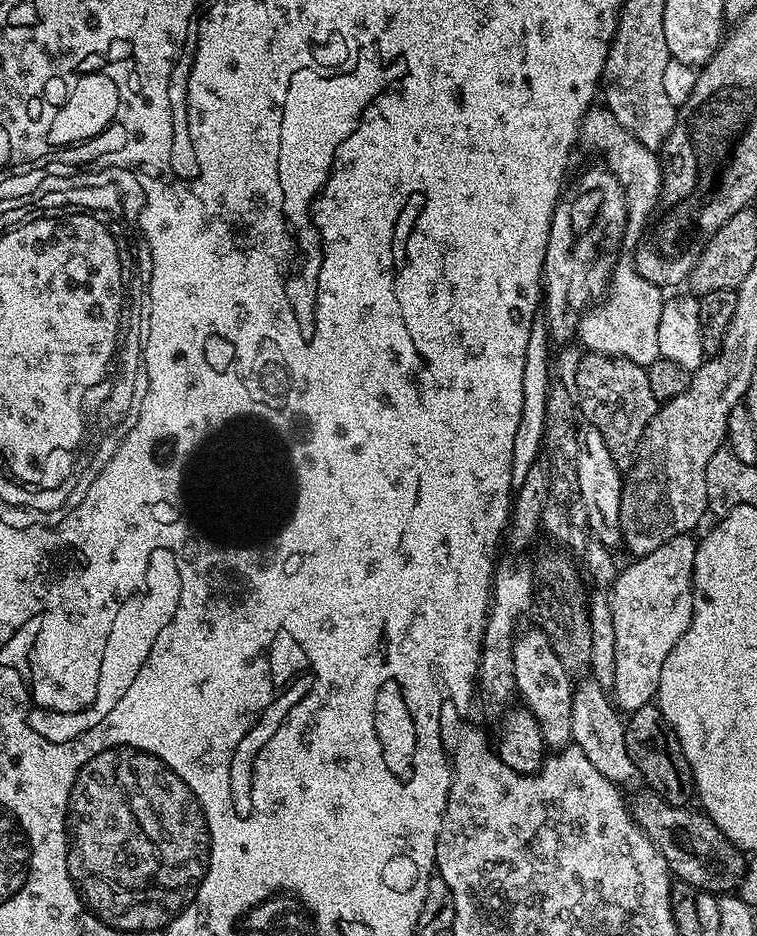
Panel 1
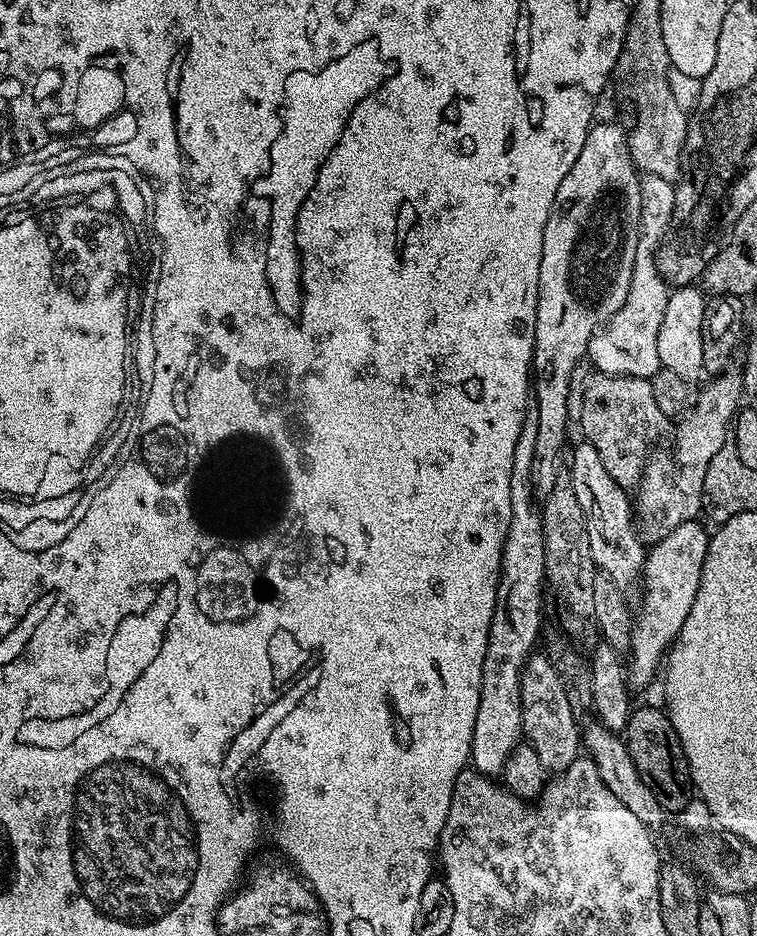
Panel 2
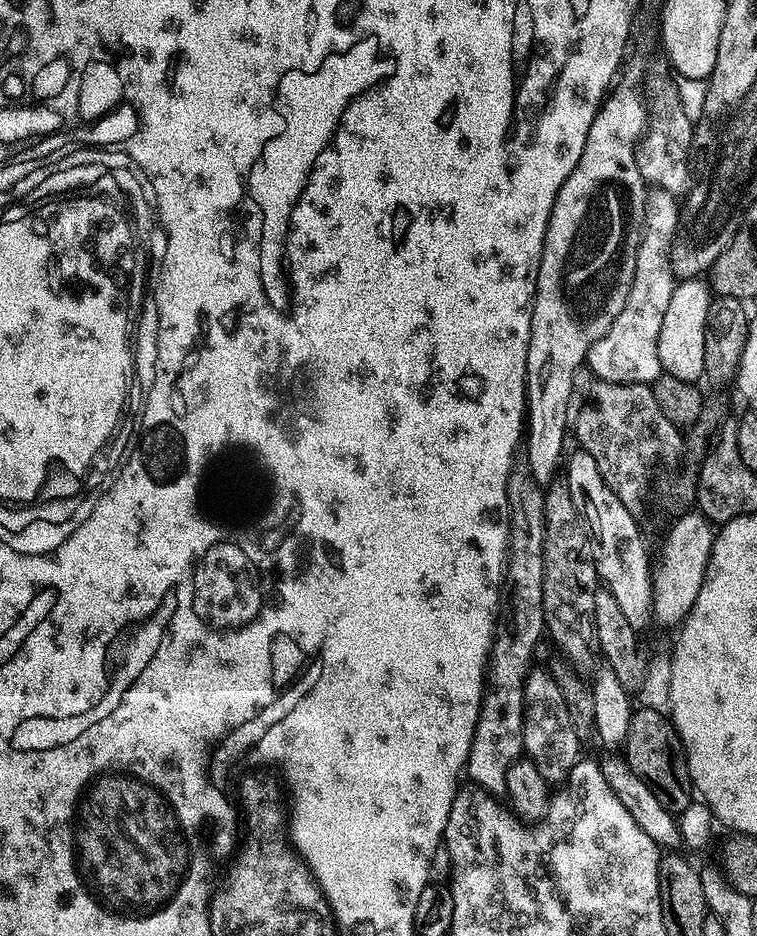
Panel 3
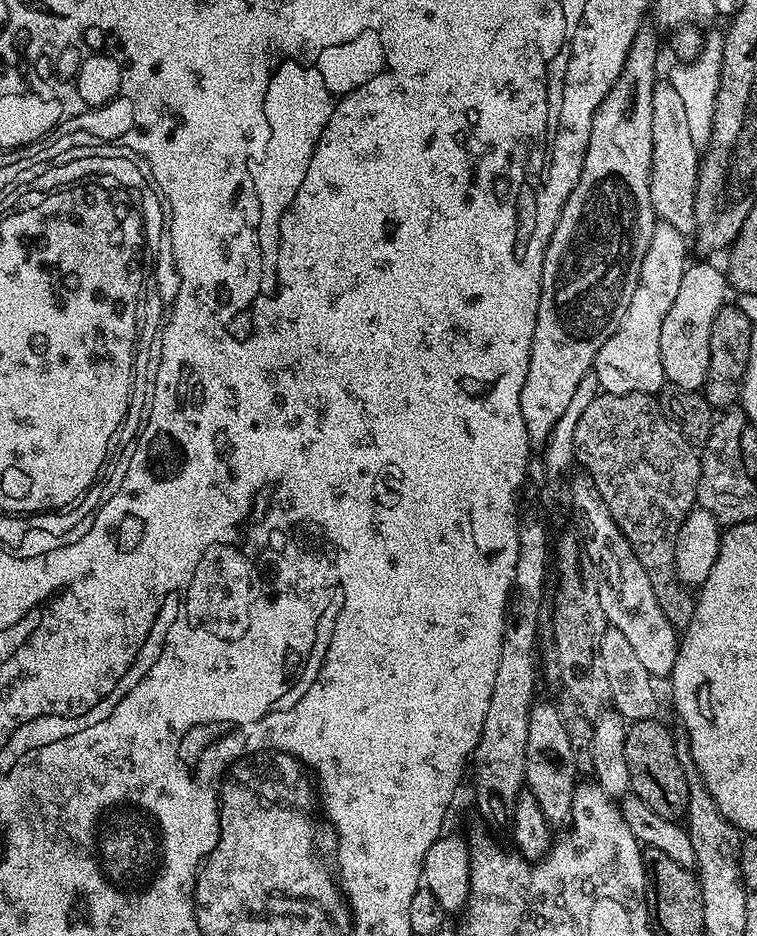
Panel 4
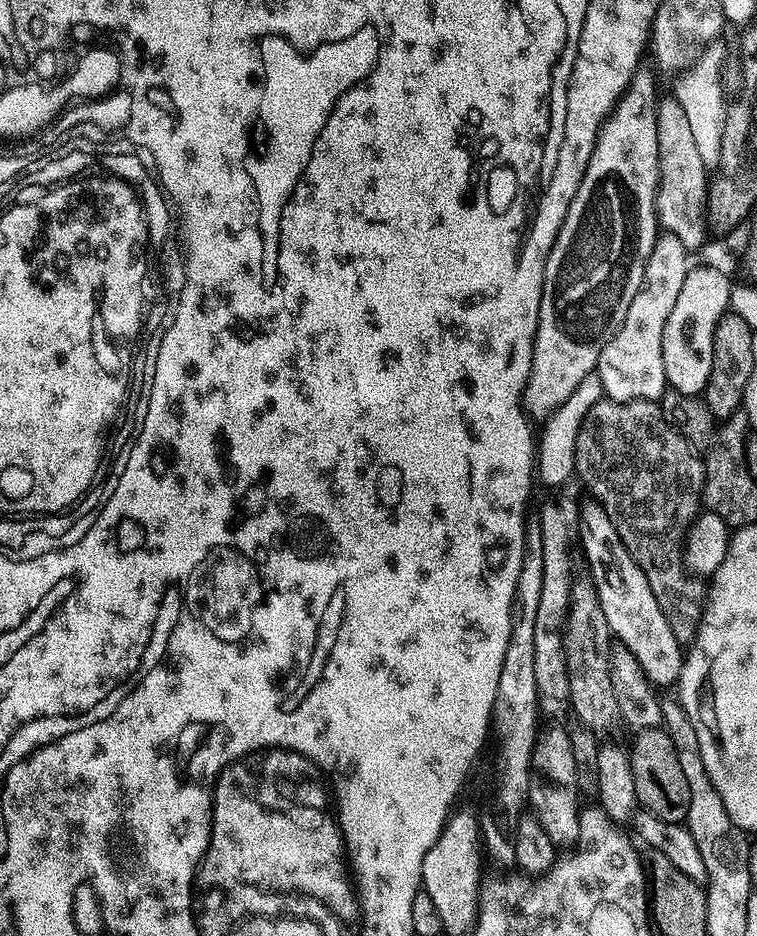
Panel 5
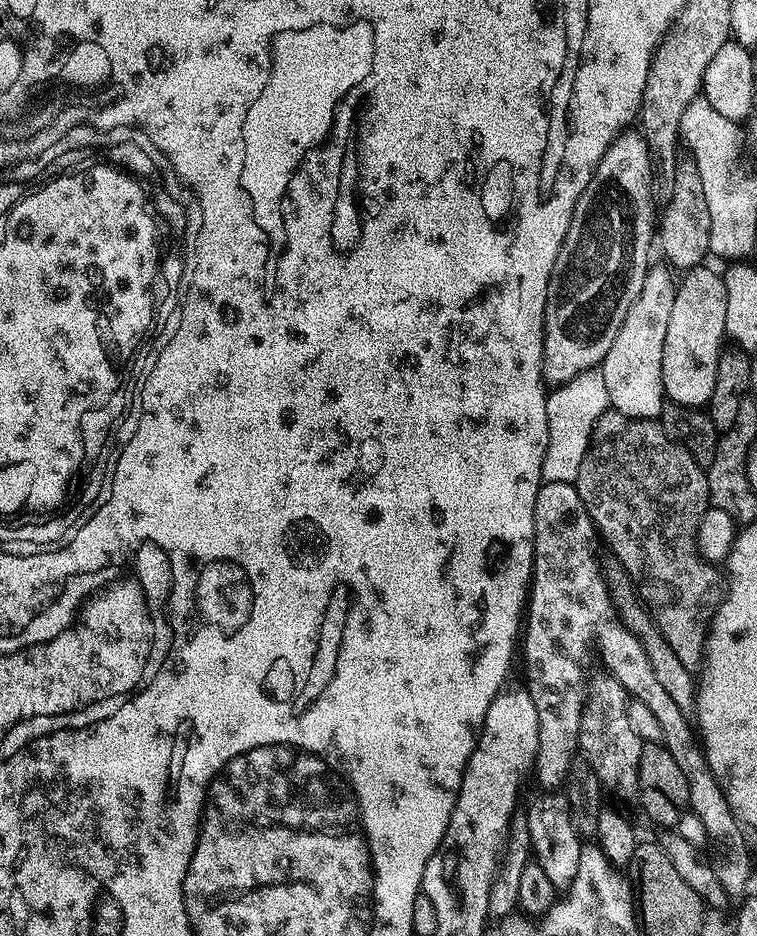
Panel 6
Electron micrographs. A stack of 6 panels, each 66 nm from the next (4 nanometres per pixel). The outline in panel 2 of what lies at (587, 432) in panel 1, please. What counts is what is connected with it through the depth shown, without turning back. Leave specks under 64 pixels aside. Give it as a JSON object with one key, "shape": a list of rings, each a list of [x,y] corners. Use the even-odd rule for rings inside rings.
{"shape":[[[585,440],[580,442],[572,454],[568,475],[572,480],[578,504],[586,514],[587,534],[597,569],[608,575],[621,590],[628,590],[635,580],[637,583],[641,579],[646,548],[636,533],[632,504],[627,491],[606,473],[598,452]]]}

